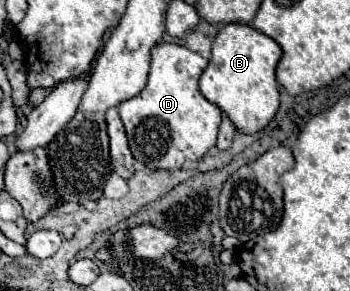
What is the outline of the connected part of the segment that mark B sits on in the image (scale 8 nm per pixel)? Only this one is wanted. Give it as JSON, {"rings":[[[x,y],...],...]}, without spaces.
{"rings":[[[237,22],[223,24],[223,28],[215,36],[209,66],[205,68],[199,80],[201,94],[209,102],[219,106],[231,118],[237,130],[253,134],[265,128],[279,108],[275,68],[281,56],[283,56],[281,46],[273,38],[255,30],[253,26]]]}

